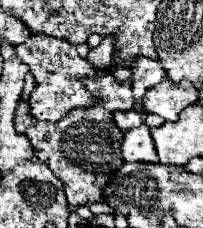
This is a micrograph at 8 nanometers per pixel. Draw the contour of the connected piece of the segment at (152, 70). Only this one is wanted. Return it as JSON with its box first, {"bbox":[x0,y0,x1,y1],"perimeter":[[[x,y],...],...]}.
{"bbox":[132,58,166,106],"perimeter":[[[138,58],[134,68],[132,68],[132,92],[134,92],[134,100],[136,104],[142,106],[142,98],[146,94],[148,88],[156,86],[162,78],[166,76],[162,64],[158,60],[150,60],[150,58]]]}

